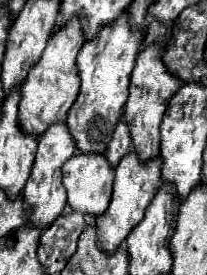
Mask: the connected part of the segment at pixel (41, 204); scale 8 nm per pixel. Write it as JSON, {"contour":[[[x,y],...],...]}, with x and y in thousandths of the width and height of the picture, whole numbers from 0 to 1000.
{"contour":[[[314,444],[295,451],[256,451],[256,465],[227,465],[198,495],[188,495],[188,545],[179,545],[179,575],[150,618],[150,640],[111,684],[111,713],[121,713],[121,742],[159,749],[159,778],[150,778],[150,815],[188,822],[188,829],[227,829],[237,815],[256,815],[285,778],[304,771],[304,749],[324,735],[314,713],[314,676],[304,676],[304,633],[295,633],[295,604],[362,560],[353,538],[353,502],[333,495],[333,465],[314,465]]]}

